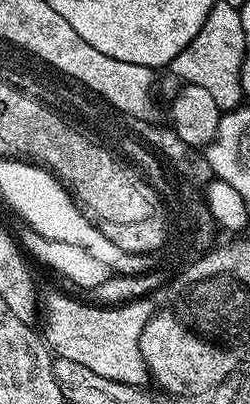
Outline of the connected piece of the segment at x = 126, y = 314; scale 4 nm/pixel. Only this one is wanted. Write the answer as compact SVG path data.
M54 290L41 300L41 335L55 356L78 362L104 378L113 378L113 382L125 382L134 388L143 388L149 377L139 349L141 330L145 330L156 309L156 305L149 301L142 298L118 307L96 307L66 292Z

